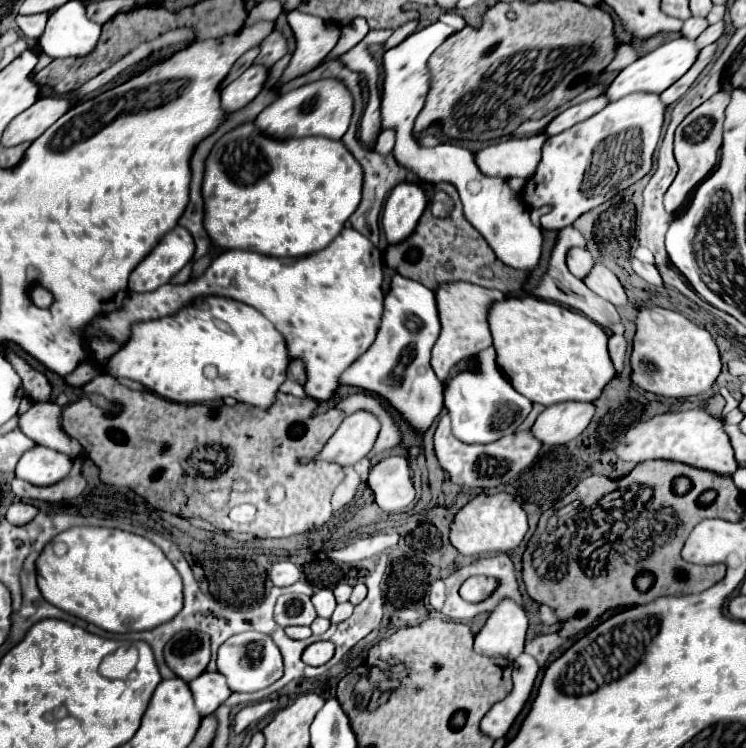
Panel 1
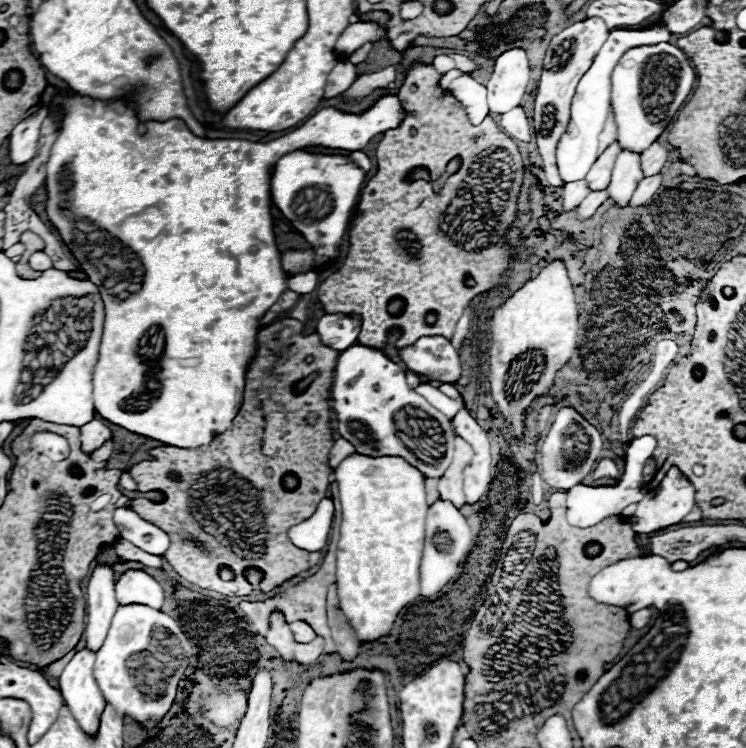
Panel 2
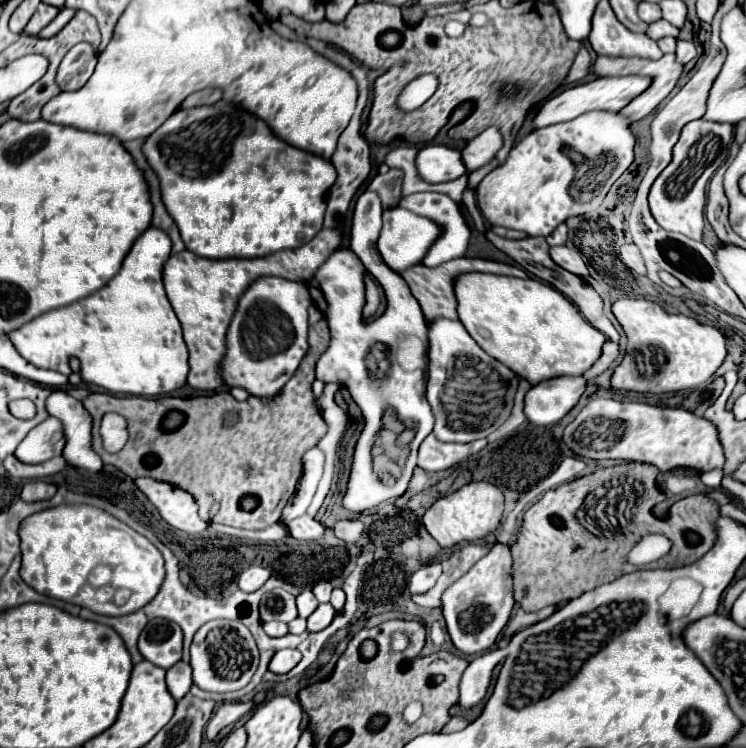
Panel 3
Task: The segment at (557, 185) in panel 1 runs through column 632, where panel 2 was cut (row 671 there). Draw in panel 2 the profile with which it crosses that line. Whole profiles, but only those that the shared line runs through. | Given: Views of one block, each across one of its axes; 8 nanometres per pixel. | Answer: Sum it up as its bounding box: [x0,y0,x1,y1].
[94,604,194,730]

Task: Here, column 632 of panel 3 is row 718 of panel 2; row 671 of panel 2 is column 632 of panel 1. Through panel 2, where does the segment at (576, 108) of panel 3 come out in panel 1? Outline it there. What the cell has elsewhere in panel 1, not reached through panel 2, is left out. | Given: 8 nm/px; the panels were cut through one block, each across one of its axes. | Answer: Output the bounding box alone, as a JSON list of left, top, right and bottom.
[606,36,700,100]

